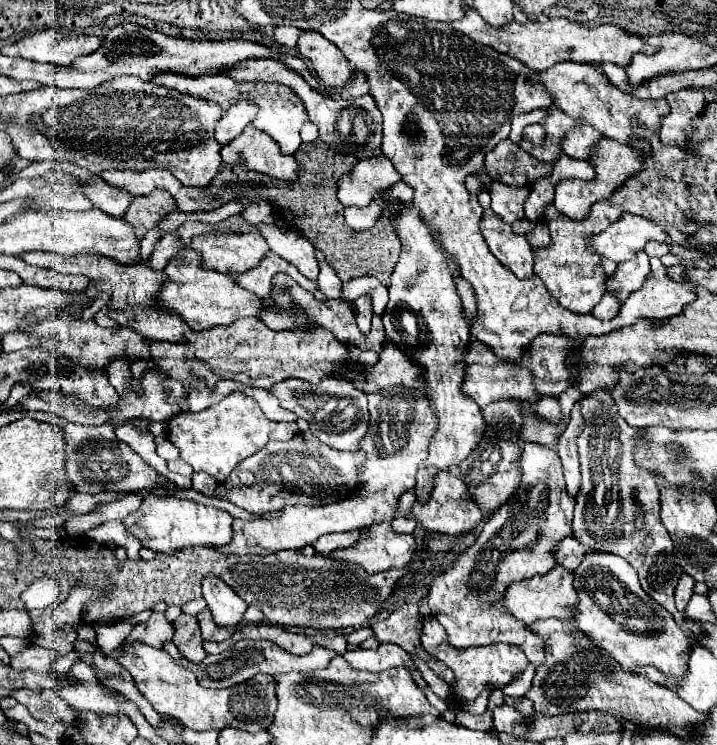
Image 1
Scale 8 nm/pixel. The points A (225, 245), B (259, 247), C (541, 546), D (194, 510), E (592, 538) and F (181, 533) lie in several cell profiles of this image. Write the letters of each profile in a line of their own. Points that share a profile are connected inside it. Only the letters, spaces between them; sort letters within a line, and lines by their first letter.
A B
C
D F
E

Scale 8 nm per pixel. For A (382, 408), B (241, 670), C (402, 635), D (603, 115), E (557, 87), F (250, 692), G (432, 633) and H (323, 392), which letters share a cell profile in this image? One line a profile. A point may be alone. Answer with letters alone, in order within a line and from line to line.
A
B
C
D E
F
G
H

